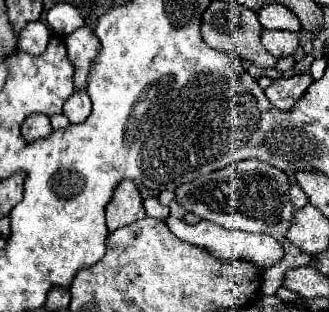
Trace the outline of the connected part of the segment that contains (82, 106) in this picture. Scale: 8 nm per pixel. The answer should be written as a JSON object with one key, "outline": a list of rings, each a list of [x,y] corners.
{"outline":[[[75,91],[71,99],[65,103],[63,113],[71,123],[83,123],[91,113],[91,99],[87,91]]]}

